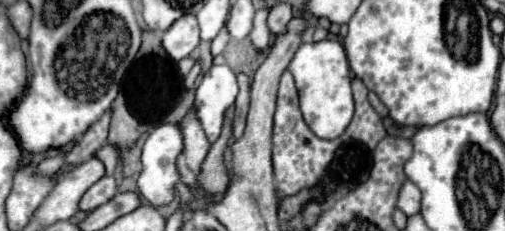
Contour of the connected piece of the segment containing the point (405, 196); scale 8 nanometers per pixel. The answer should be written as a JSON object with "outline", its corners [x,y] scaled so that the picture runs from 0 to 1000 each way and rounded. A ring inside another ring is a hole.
{"outline":[[[802,784],[802,801],[790,827],[790,861],[786,861],[786,896],[806,931],[826,931],[834,905],[834,827],[822,792]]]}

